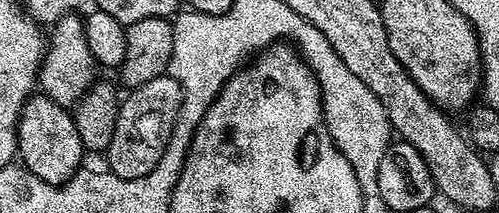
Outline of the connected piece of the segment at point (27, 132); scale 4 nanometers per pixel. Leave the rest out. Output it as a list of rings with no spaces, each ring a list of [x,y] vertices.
[[[31,95],[18,116],[17,156],[28,172],[49,185],[63,185],[79,172],[84,150],[73,116],[63,106],[41,95]]]

